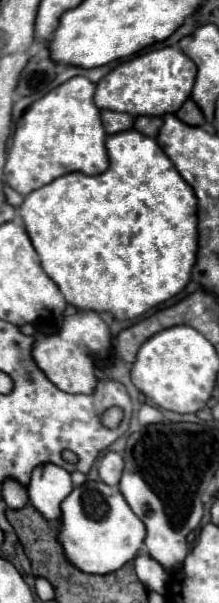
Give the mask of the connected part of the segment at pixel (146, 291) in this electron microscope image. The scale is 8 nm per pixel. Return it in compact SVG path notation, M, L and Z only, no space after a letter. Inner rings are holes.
M122 131L120 135L110 135L106 141L106 149L108 149L108 157L110 157L110 167L108 171L100 173L100 175L84 175L84 173L68 173L62 175L58 179L54 179L52 183L32 191L24 203L18 207L18 213L24 221L26 233L40 257L42 269L48 273L48 277L58 285L58 289L62 291L64 299L78 307L78 309L86 309L86 311L96 311L96 313L112 313L116 319L124 321L124 319L136 319L140 315L144 315L146 311L150 311L152 307L168 301L170 297L178 295L190 281L190 273L196 261L196 249L198 249L198 219L196 219L196 195L192 191L192 187L188 183L184 183L184 179L180 177L180 173L176 171L176 167L172 165L172 161L164 155L164 151L160 149L160 145L142 135L140 131Z

